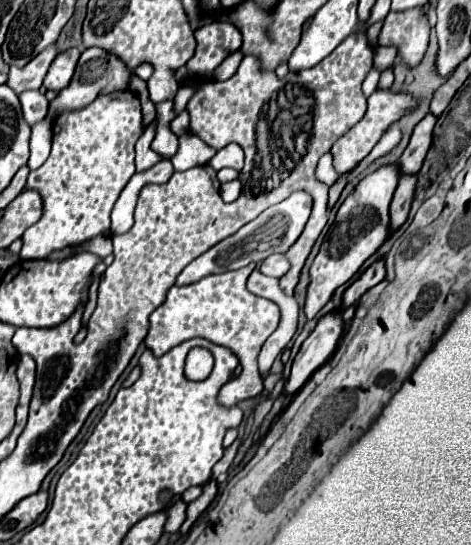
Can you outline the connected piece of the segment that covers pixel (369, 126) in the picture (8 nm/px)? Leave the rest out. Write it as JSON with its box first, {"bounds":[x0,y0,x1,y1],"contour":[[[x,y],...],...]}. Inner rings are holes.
{"bounds":[332,89,416,173],"contour":[[[376,89],[368,97],[368,111],[366,111],[366,115],[348,133],[344,133],[332,147],[336,171],[344,173],[344,171],[350,171],[352,167],[356,167],[356,163],[360,163],[372,151],[372,147],[378,143],[380,135],[388,129],[388,125],[398,121],[412,107],[416,107],[416,99],[412,99],[410,95],[406,95],[406,93],[392,93],[390,89],[386,89],[386,91]]]}

